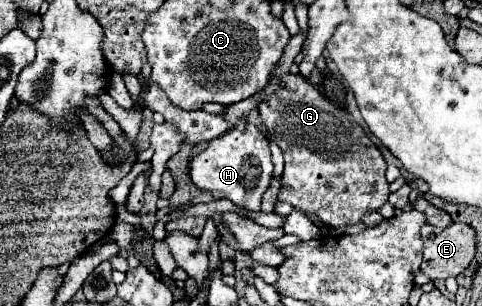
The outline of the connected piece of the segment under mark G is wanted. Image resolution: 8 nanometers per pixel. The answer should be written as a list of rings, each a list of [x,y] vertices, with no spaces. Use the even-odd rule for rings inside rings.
[[[285,75],[277,85],[277,93],[259,105],[259,113],[269,129],[269,137],[283,149],[285,171],[279,201],[291,203],[303,213],[315,213],[329,227],[343,227],[359,223],[369,211],[377,211],[389,197],[389,183],[385,179],[385,159],[373,145],[367,133],[351,119],[345,109],[331,107],[331,103],[301,75]]]

